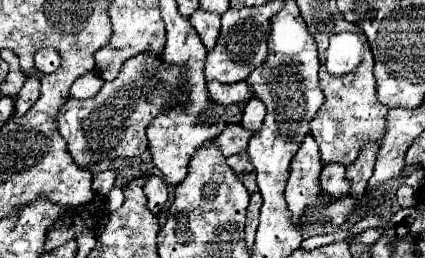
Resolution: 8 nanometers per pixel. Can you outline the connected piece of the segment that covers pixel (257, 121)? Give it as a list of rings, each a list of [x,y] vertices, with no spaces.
[[[251,97],[247,103],[245,103],[245,109],[243,109],[243,117],[241,117],[241,125],[249,131],[257,131],[263,123],[263,117],[265,117],[265,105],[261,99],[257,97]]]

